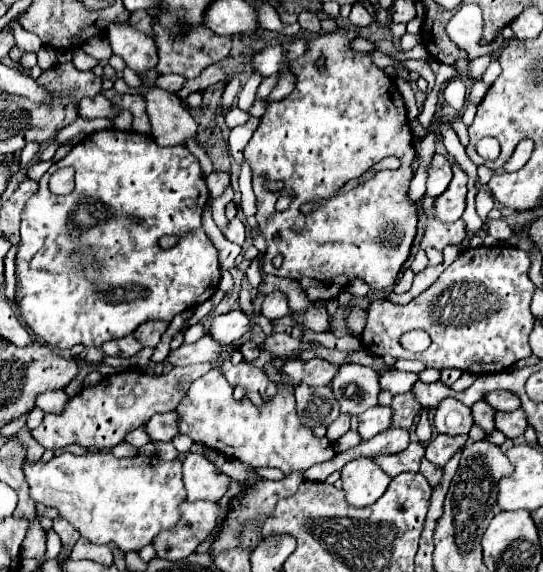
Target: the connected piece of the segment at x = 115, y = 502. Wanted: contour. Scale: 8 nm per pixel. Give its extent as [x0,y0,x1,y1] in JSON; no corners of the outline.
[22,452,186,552]

